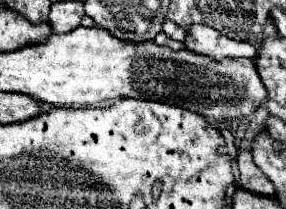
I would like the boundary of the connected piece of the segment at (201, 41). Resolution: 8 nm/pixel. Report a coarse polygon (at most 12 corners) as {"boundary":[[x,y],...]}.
{"boundary":[[193,24],[183,44],[215,60],[253,60],[253,44],[231,40],[205,24]]}

